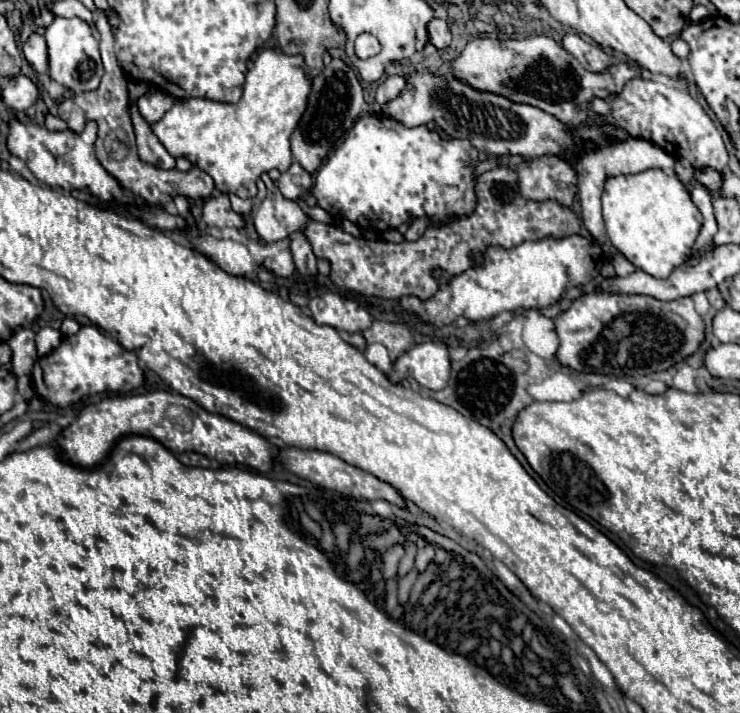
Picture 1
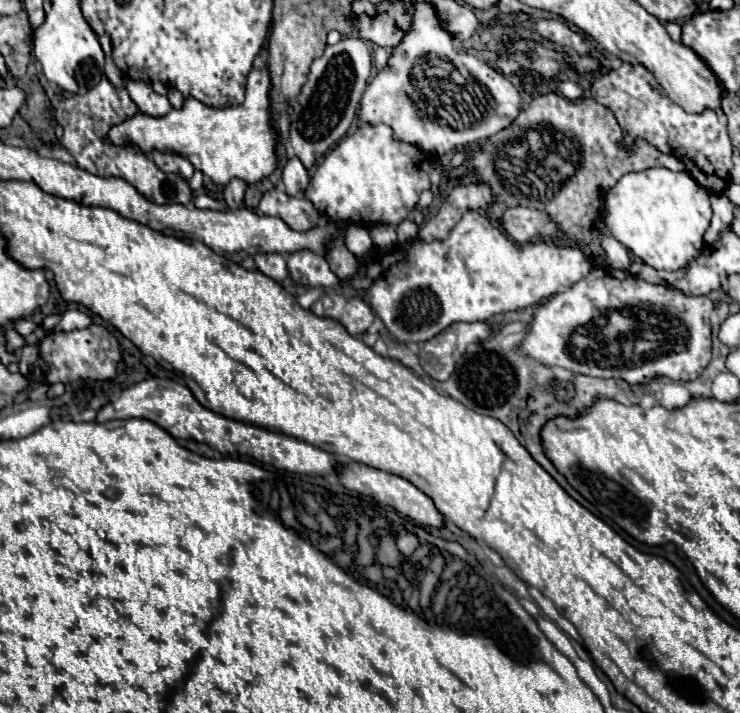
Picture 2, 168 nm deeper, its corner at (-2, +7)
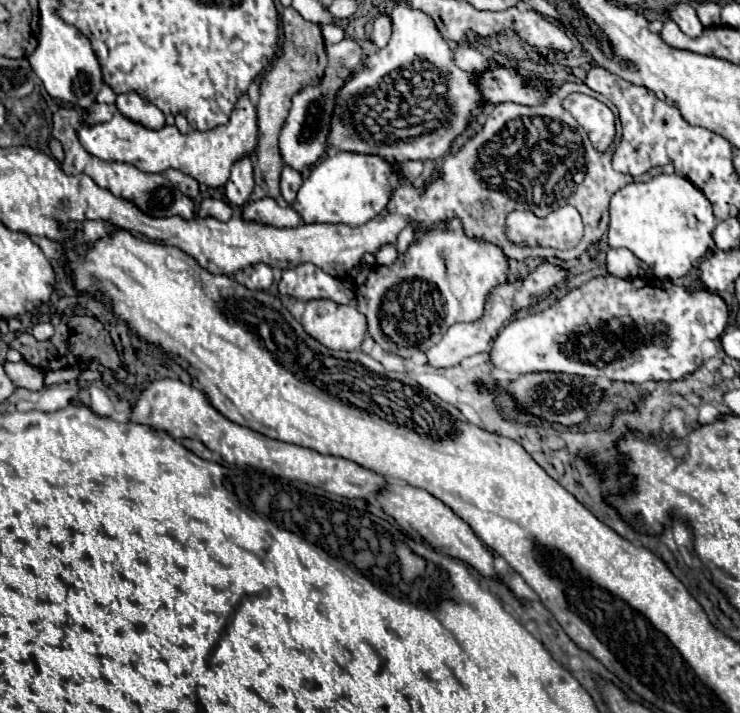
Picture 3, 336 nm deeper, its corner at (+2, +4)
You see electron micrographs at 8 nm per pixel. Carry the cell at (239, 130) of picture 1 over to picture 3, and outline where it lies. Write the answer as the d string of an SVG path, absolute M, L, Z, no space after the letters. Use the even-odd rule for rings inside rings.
M242 96L234 106L230 122L226 126L218 126L206 132L190 130L188 136L182 136L176 126L164 126L162 130L148 130L142 124L124 118L122 114L114 114L110 122L94 126L82 122L76 128L76 134L80 138L80 144L100 160L126 162L146 174L164 174L164 170L174 168L192 176L200 184L206 184L210 188L220 188L228 182L232 164L242 156L254 152L258 138L258 124L256 124L254 104L248 100L248 96Z

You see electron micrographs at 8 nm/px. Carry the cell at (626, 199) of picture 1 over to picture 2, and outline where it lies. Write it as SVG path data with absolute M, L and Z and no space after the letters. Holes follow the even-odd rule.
M666 167L622 175L616 185L604 193L604 213L610 233L626 249L650 267L664 271L676 271L700 255L704 247L702 235L712 217L708 191L704 191L688 171L674 173Z

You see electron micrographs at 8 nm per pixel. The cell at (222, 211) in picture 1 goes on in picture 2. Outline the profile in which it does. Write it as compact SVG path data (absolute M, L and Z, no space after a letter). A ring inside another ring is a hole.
M232 179L226 187L224 187L224 193L222 193L222 199L224 203L228 205L228 209L240 209L244 203L244 191L246 191L246 183L240 181L240 179Z

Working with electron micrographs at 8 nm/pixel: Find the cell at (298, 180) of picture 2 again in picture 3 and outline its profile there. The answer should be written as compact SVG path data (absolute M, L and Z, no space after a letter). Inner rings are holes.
M284 166L282 176L280 176L280 190L282 190L282 198L284 198L288 204L294 202L300 184L302 184L302 176L300 176L296 170L292 170L290 166Z

